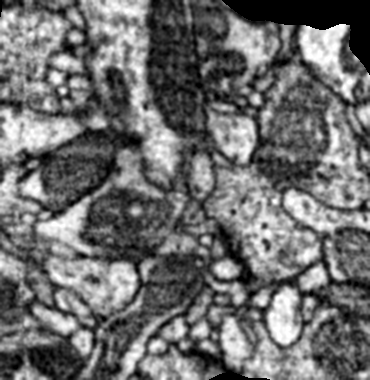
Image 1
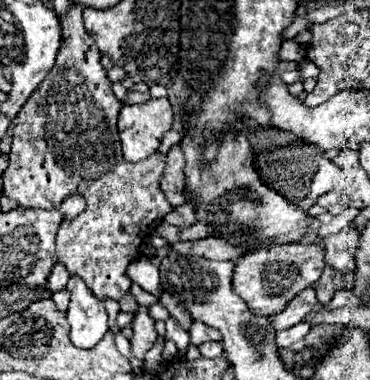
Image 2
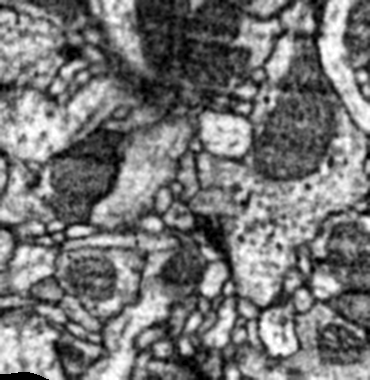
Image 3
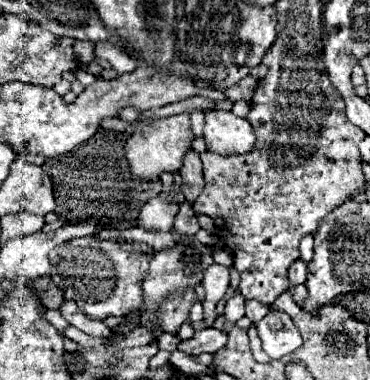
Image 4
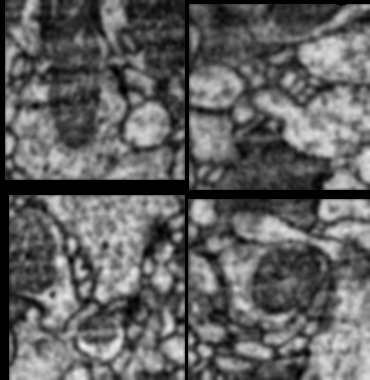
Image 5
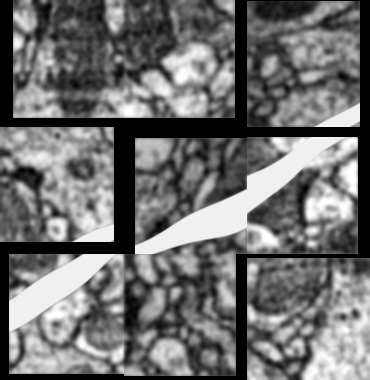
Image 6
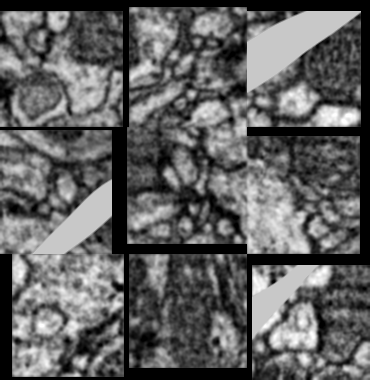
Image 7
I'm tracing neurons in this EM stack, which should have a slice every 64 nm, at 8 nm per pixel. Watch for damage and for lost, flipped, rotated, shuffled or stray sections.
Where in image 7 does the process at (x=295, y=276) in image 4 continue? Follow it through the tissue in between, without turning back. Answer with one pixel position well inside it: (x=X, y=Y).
(x=59, y=16)

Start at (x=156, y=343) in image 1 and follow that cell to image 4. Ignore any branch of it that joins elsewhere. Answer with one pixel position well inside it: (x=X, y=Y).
(x=168, y=342)

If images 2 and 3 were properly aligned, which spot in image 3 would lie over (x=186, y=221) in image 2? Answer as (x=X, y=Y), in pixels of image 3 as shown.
(x=176, y=217)

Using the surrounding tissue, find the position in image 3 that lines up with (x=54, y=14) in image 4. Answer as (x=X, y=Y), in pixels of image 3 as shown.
(x=52, y=8)

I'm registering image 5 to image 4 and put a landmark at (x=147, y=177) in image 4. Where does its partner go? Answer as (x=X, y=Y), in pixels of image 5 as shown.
(x=226, y=180)

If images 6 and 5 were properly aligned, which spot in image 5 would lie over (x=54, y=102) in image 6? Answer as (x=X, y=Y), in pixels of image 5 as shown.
(x=52, y=112)

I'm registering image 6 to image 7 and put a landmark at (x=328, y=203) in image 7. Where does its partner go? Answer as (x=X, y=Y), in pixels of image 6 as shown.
(x=288, y=321)

